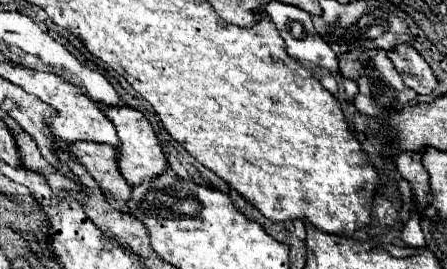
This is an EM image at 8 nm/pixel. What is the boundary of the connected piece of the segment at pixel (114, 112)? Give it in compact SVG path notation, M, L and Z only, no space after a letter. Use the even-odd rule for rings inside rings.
M121 105L121 107L107 107L105 115L117 129L117 137L119 137L117 167L119 167L119 171L125 177L127 183L137 185L137 183L149 181L149 179L157 177L159 173L167 171L167 157L165 157L163 149L157 143L153 127L149 125L149 121L145 119L145 115L141 111L131 109L127 105Z

